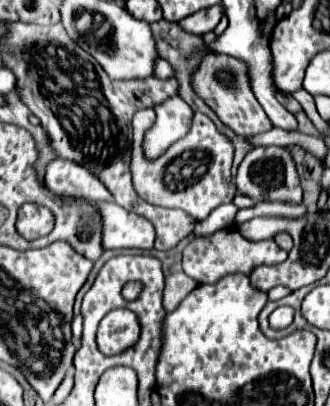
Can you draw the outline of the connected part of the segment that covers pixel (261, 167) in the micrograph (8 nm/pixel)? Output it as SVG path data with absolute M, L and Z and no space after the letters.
M261 145L251 149L237 169L235 185L243 195L253 197L255 201L281 201L281 203L293 203L293 205L301 203L301 187L297 181L297 171L289 151L283 147Z

